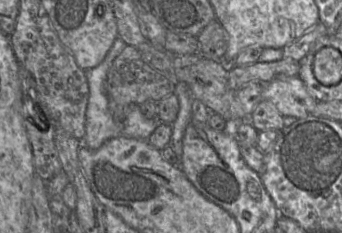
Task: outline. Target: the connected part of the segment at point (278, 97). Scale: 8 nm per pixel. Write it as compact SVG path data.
M298 76L266 83L263 100L271 101L284 117L297 119L312 115L317 104Z

